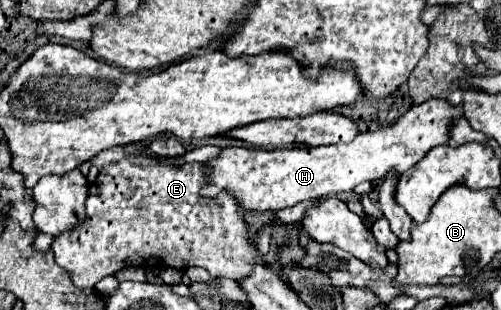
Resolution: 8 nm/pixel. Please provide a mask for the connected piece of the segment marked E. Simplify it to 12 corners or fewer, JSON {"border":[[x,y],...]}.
{"border":[[127,155],[51,249],[75,287],[125,267],[261,261],[207,167]]}

